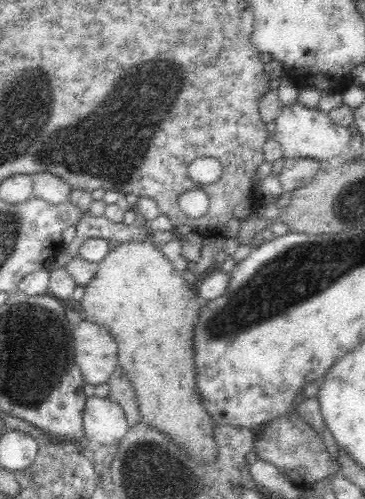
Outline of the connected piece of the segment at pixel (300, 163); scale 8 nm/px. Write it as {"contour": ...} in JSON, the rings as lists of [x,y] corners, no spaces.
{"contour":[[[285,158],[283,170],[278,175],[282,189],[293,191],[311,183],[320,171],[320,164],[311,158]]]}

